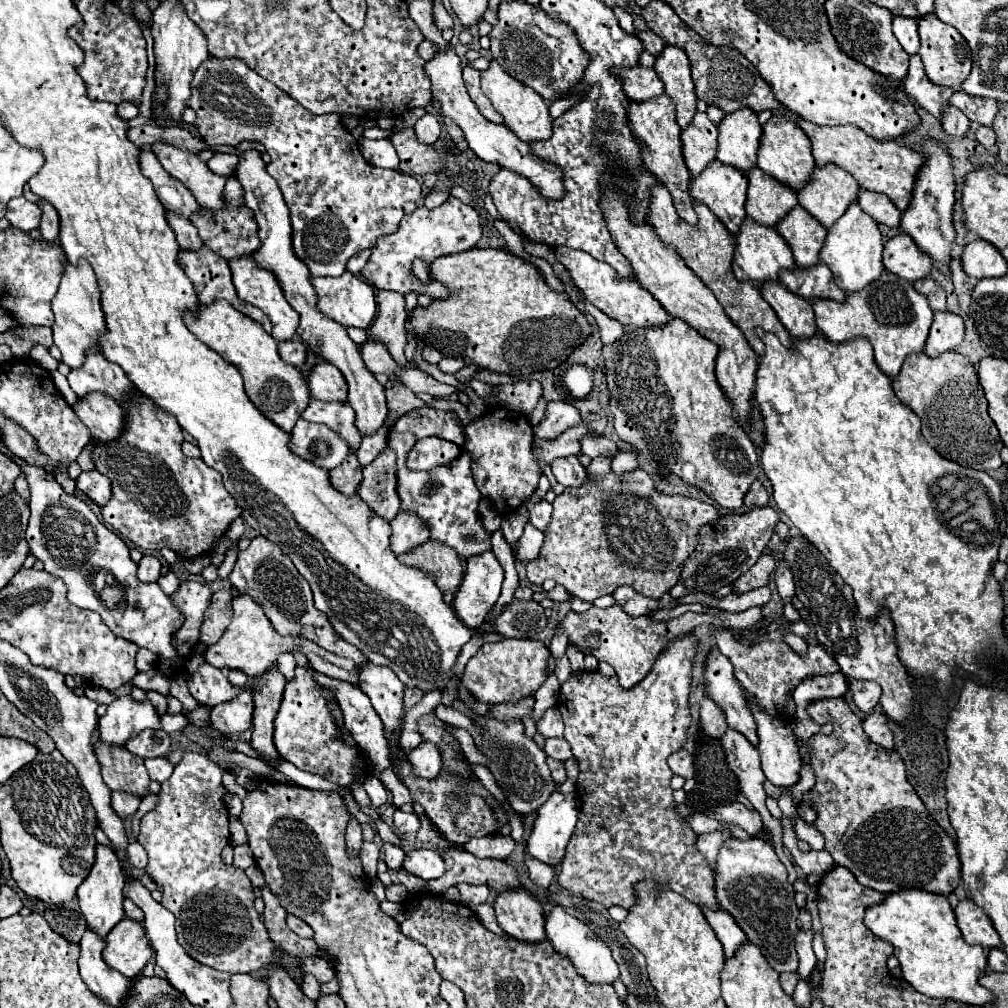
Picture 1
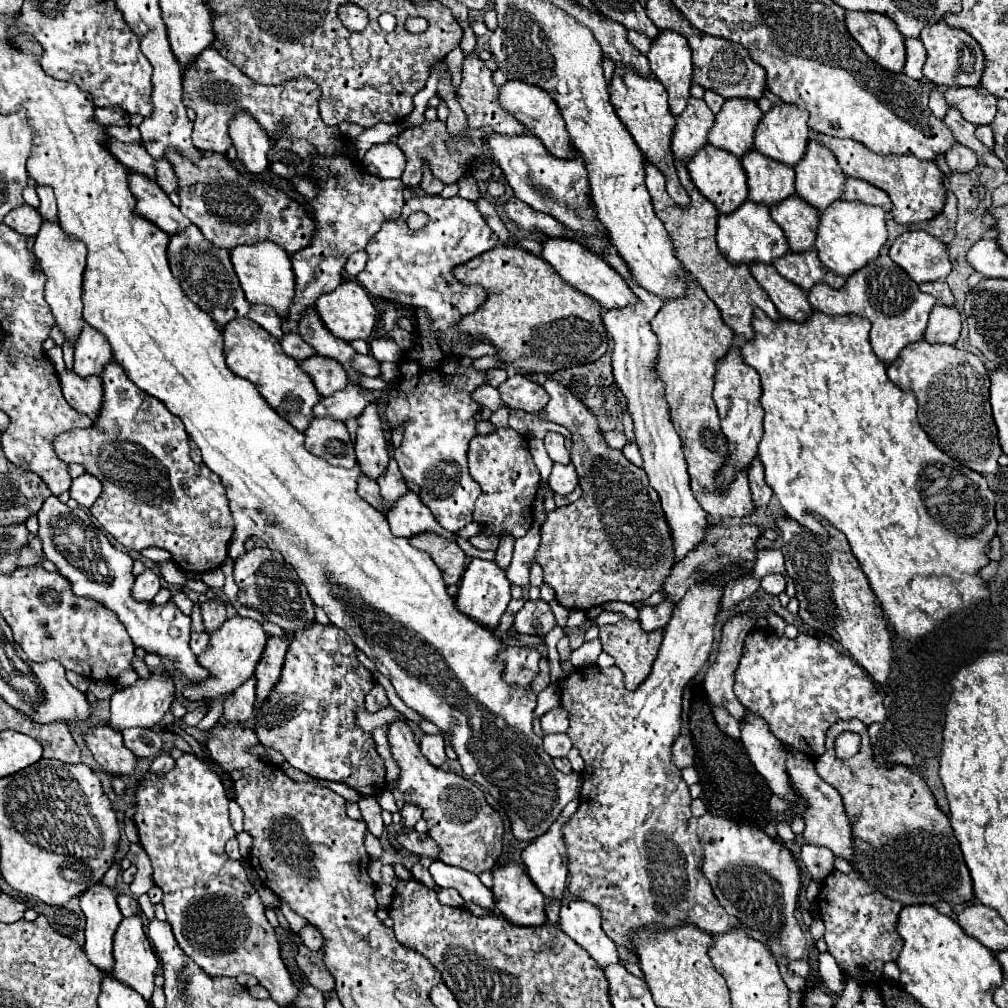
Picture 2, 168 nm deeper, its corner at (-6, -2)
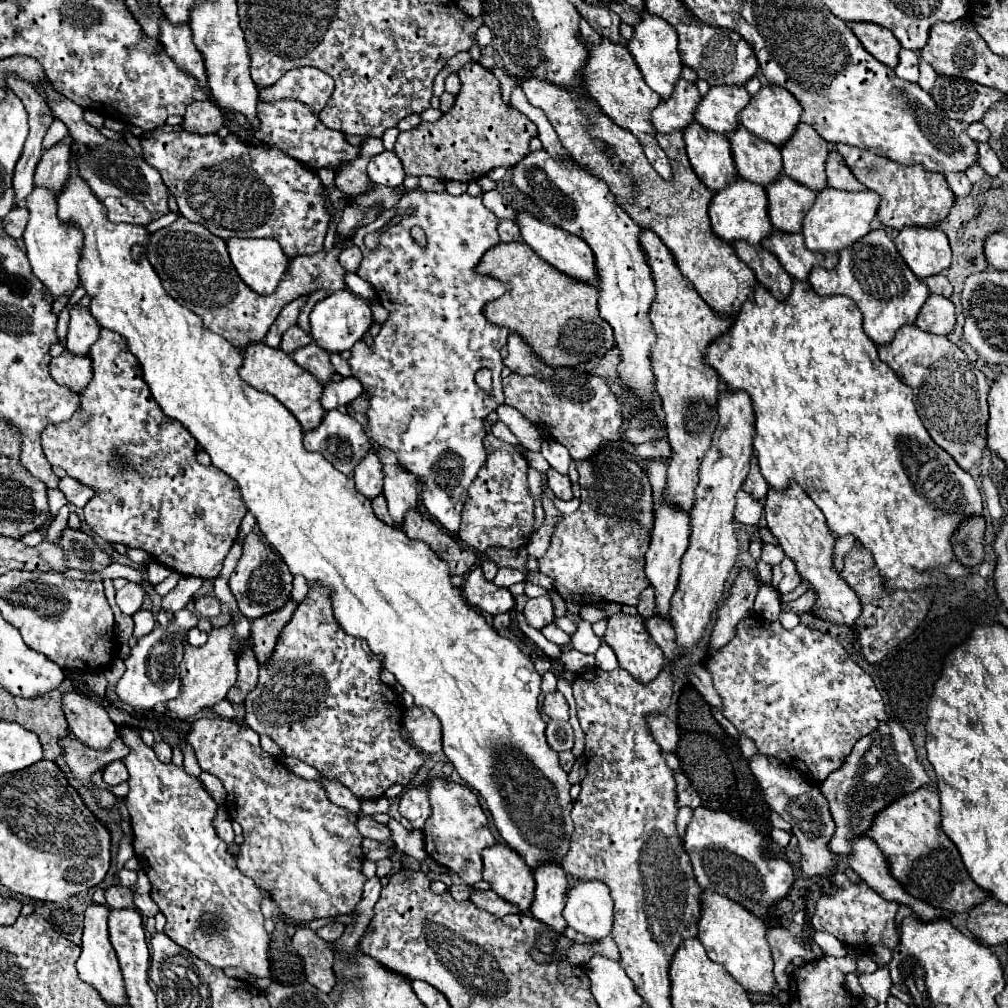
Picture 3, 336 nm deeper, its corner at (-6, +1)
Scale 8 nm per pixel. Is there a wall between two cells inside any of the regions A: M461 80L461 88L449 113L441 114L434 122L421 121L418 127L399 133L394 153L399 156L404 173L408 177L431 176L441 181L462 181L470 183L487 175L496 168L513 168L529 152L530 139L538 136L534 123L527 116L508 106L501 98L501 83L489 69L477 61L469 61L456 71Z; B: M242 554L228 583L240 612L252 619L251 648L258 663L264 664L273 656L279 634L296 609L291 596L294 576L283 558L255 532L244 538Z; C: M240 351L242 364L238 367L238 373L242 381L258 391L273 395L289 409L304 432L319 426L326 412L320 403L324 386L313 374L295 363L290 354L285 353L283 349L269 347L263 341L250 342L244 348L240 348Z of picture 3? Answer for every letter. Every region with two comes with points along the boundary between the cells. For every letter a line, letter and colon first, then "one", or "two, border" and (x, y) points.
A: one
B: two, border (292, 601), (271, 613), (252, 620)
C: one

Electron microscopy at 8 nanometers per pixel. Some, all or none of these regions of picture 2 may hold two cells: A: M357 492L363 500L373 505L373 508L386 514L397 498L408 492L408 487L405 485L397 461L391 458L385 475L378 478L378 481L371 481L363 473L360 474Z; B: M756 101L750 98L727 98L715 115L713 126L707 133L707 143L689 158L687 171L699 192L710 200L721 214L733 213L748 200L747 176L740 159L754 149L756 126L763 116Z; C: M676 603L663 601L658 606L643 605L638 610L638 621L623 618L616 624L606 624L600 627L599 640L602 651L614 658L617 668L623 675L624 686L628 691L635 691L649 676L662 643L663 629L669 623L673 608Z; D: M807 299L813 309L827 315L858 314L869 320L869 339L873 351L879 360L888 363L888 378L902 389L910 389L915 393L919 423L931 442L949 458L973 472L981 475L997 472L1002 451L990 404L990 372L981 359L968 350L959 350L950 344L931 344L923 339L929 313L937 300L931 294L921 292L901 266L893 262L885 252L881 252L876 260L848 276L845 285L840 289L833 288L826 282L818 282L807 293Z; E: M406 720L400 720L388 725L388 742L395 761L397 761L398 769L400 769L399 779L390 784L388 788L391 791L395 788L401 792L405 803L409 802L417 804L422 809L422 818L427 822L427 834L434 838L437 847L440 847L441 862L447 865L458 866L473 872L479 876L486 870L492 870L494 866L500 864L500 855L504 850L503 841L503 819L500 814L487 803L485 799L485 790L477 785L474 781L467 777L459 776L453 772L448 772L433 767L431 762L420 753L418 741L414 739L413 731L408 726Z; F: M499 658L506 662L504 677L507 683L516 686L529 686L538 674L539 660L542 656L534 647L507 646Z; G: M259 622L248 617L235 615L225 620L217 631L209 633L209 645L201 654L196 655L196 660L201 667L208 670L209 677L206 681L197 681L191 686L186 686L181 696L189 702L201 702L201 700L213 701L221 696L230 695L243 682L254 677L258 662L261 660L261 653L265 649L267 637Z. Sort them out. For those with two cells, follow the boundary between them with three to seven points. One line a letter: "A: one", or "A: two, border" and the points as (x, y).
A: two, border (378, 481), (379, 492), (387, 509)
B: two, border (708, 144), (734, 153), (740, 158)
C: two, border (638, 620), (639, 624), (646, 631), (662, 630)
D: two, border (922, 339), (908, 344), (894, 360), (888, 363)
E: one
F: one
G: one

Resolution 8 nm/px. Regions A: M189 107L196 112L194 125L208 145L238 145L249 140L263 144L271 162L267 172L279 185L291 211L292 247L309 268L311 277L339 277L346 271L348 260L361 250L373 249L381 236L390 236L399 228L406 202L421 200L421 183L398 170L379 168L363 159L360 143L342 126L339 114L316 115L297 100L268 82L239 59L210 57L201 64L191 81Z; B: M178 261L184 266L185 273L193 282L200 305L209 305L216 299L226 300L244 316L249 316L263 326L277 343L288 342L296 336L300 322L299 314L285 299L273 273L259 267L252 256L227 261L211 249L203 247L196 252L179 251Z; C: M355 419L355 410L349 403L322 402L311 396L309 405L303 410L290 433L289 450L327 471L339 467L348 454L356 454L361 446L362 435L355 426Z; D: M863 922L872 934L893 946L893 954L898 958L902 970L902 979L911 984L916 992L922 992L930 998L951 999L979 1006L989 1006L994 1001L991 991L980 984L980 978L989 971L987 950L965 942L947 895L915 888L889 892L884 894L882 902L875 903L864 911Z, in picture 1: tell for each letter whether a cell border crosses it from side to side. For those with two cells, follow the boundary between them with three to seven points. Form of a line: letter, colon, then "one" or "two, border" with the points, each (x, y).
A: one
B: two, border (228, 261), (236, 293), (248, 303), (258, 307), (268, 317), (271, 325), (270, 332)
C: two, border (299, 417), (308, 421), (323, 423), (330, 427), (346, 443), (350, 452)
D: one

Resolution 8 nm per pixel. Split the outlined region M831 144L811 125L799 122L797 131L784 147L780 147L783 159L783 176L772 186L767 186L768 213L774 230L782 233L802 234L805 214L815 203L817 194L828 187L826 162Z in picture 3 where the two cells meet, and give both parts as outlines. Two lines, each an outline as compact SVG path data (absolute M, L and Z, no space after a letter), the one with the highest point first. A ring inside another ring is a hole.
M799 122L793 137L780 147L784 175L819 194L828 187L826 162L831 147L811 125Z
M784 174L778 182L767 186L765 191L767 192L768 213L774 230L789 234L802 234L803 219L807 211L813 207L817 194Z

